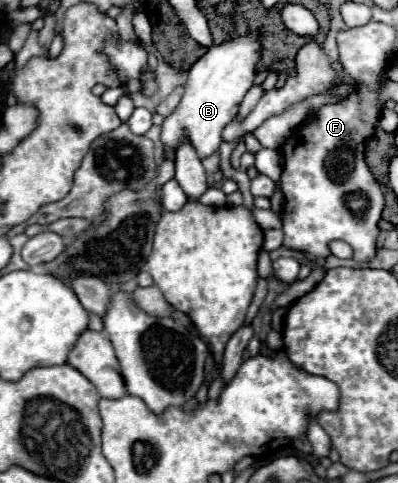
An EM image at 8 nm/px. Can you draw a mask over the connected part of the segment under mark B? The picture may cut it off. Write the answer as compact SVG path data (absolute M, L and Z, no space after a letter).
M243 34L211 46L191 68L185 84L185 96L177 110L165 118L161 126L161 140L165 148L177 148L181 138L187 138L201 158L211 156L221 144L223 128L237 116L239 104L257 76L257 62L261 60L261 38L257 34Z

